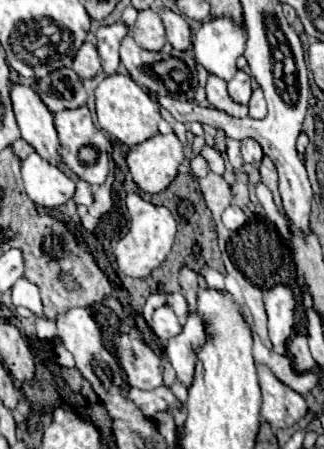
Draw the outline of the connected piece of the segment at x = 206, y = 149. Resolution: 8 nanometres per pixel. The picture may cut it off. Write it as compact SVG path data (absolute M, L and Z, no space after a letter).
M203 146L201 156L209 162L211 172L215 172L215 174L223 174L223 170L225 170L225 166L223 166L223 158L221 158L221 154L219 154L213 146Z

